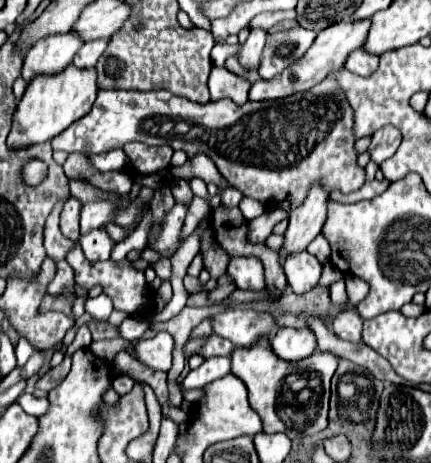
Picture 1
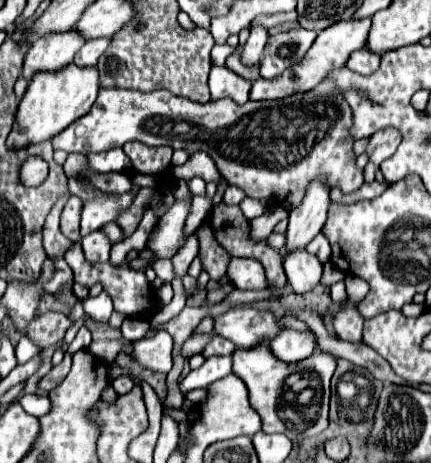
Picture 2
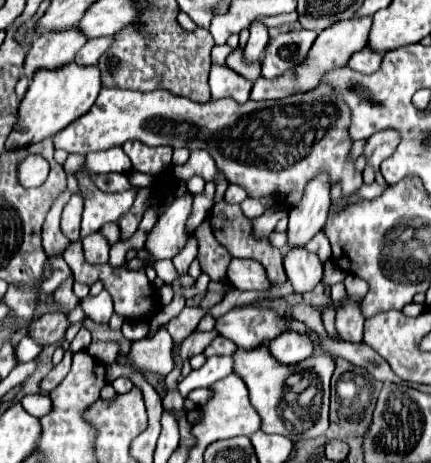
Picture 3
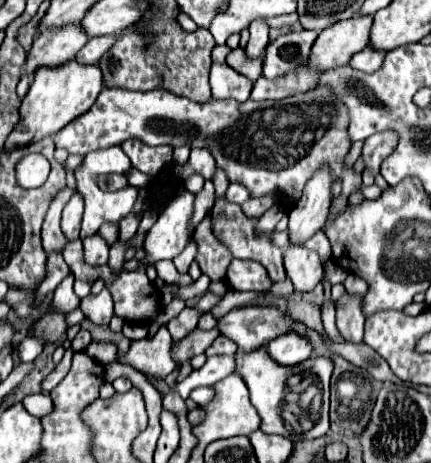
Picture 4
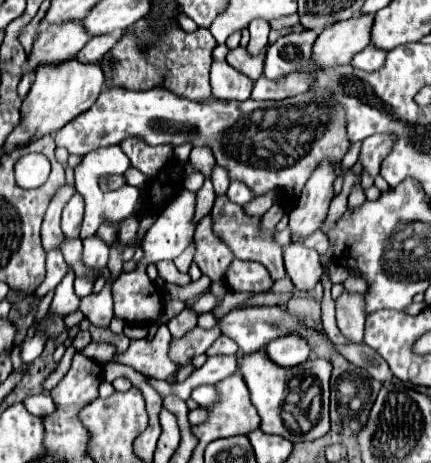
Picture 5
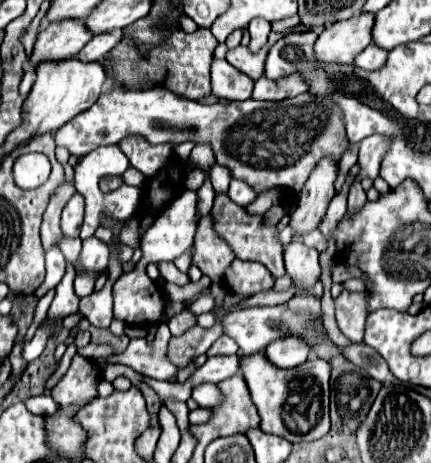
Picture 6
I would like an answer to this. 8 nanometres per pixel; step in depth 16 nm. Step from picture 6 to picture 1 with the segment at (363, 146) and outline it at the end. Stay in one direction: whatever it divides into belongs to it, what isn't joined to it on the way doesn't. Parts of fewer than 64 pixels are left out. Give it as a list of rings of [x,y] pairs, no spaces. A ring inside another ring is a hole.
[[[384,126],[374,132],[368,152],[376,164],[382,164],[386,158],[390,158],[398,150],[400,142],[402,142],[400,130],[394,126]]]

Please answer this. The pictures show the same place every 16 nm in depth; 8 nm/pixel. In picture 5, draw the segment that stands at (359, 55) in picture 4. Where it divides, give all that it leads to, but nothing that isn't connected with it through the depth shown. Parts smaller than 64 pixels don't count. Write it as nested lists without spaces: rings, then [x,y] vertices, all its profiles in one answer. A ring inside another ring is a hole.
[[[368,46],[360,54],[356,54],[350,64],[354,68],[364,70],[364,72],[376,72],[384,64],[384,60],[386,60],[386,52],[384,50],[378,50],[374,46]]]

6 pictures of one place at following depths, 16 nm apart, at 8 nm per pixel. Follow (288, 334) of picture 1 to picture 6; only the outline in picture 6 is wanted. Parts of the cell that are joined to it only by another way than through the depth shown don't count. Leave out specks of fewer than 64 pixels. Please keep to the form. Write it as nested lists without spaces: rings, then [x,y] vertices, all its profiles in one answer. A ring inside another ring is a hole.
[[[286,336],[286,338],[274,340],[266,348],[266,356],[278,368],[294,368],[306,362],[308,354],[310,354],[310,346],[298,336]]]

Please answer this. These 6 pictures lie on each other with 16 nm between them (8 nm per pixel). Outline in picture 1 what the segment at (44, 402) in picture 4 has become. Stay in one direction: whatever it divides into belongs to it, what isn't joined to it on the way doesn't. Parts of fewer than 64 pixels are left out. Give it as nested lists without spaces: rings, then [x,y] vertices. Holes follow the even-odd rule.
[[[22,394],[18,398],[18,404],[22,406],[22,410],[26,414],[32,414],[32,416],[42,416],[48,410],[48,400],[46,398],[34,398],[32,394]]]

